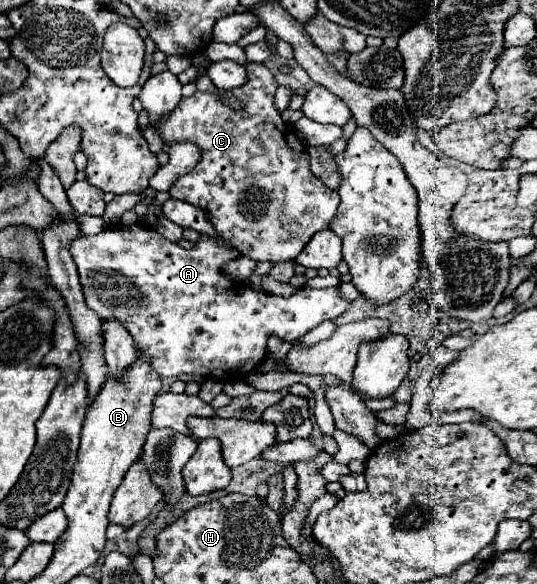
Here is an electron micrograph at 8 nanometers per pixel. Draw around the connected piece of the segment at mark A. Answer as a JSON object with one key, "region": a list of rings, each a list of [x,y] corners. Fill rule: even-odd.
{"region":[[[140,222],[120,228],[106,228],[96,236],[78,236],[70,242],[70,254],[78,266],[80,284],[90,310],[102,320],[118,318],[130,330],[138,350],[150,358],[150,366],[158,376],[196,374],[216,378],[222,382],[244,380],[266,358],[266,342],[270,334],[276,334],[284,342],[294,342],[322,320],[338,318],[348,310],[350,300],[342,298],[340,288],[298,288],[290,298],[254,290],[246,284],[236,284],[224,272],[226,262],[236,260],[240,252],[236,248],[222,246],[216,238],[200,234],[192,248],[180,248],[176,242],[162,238],[154,228]]]}

